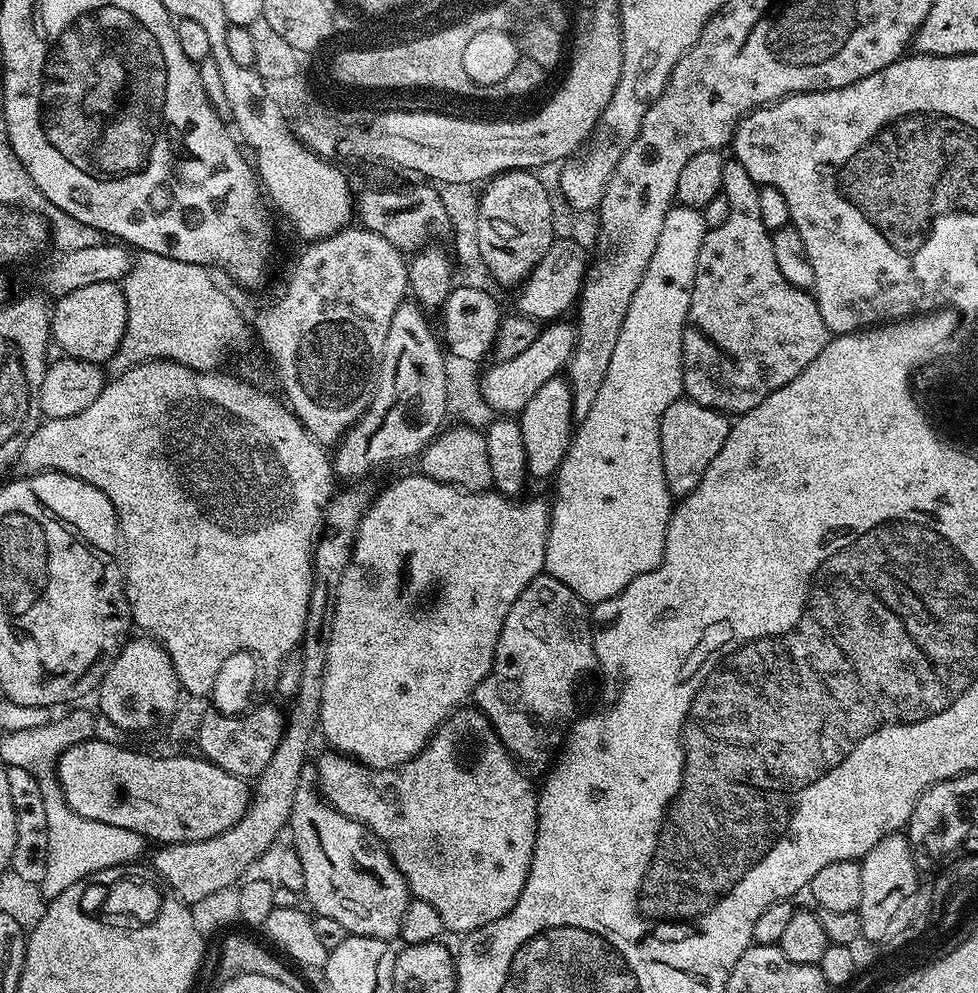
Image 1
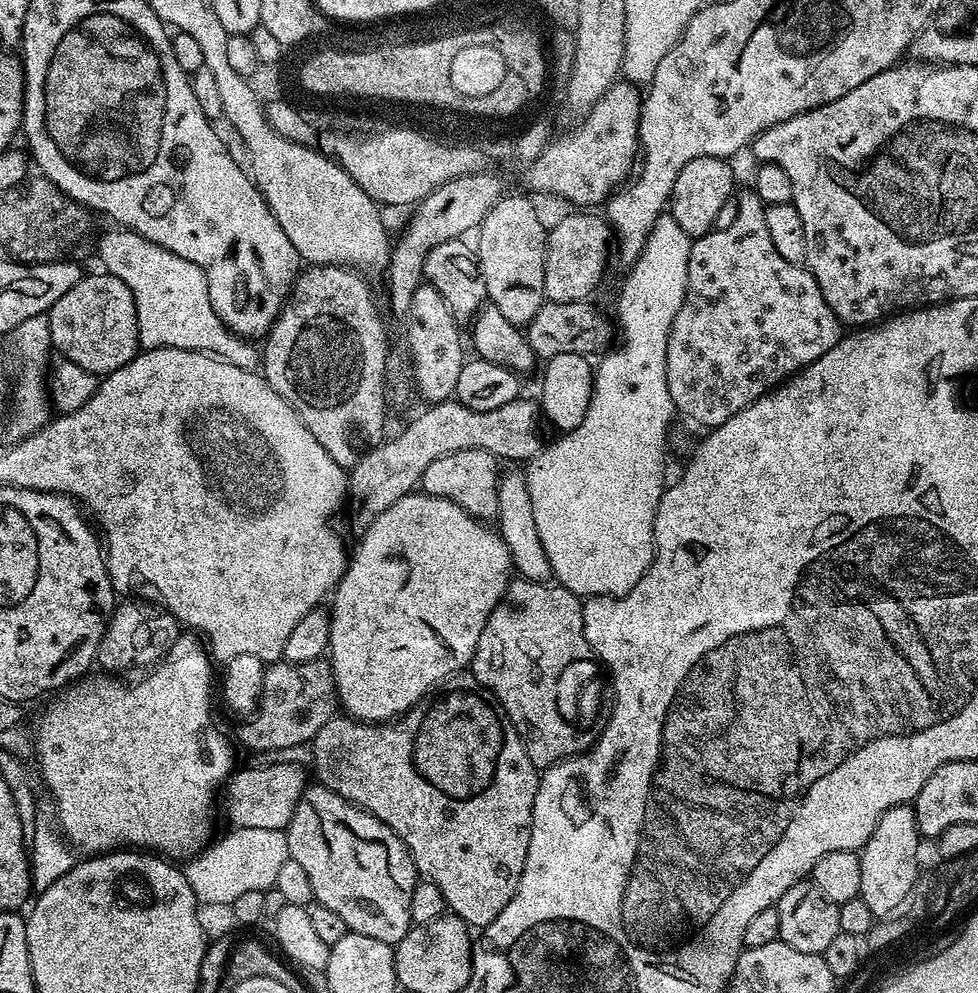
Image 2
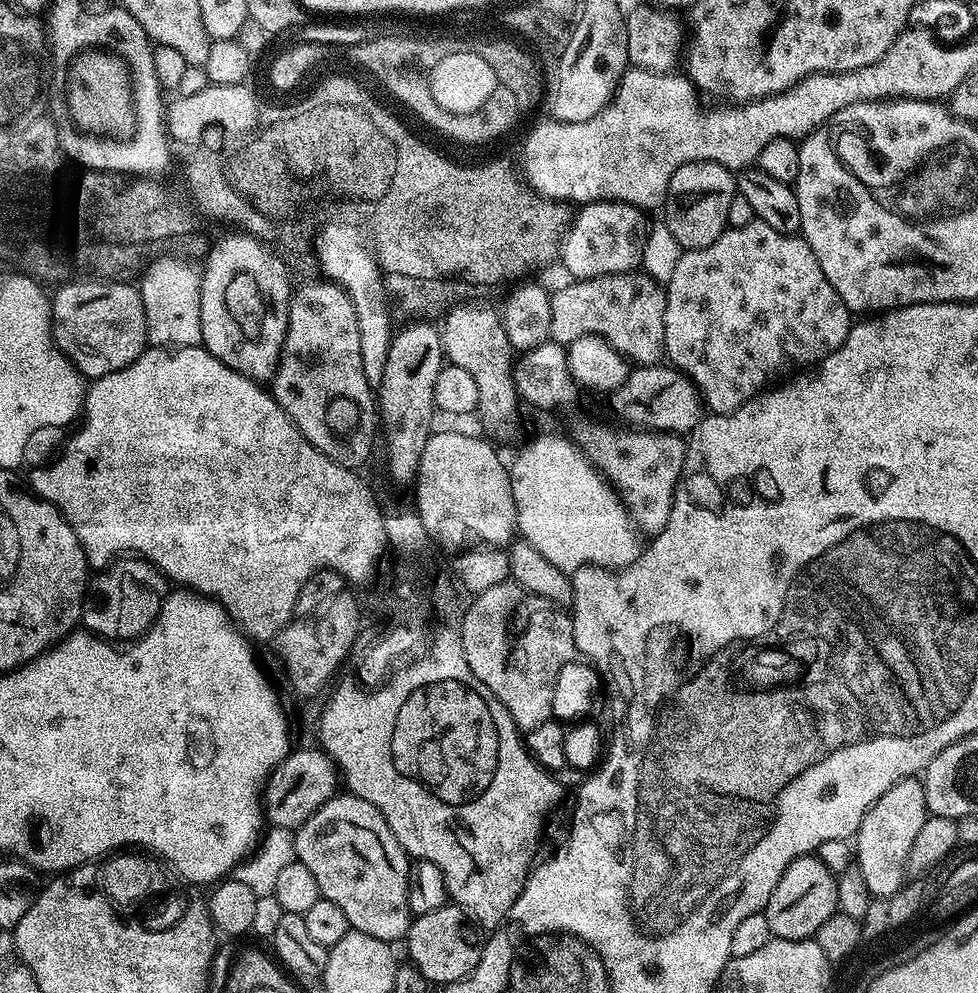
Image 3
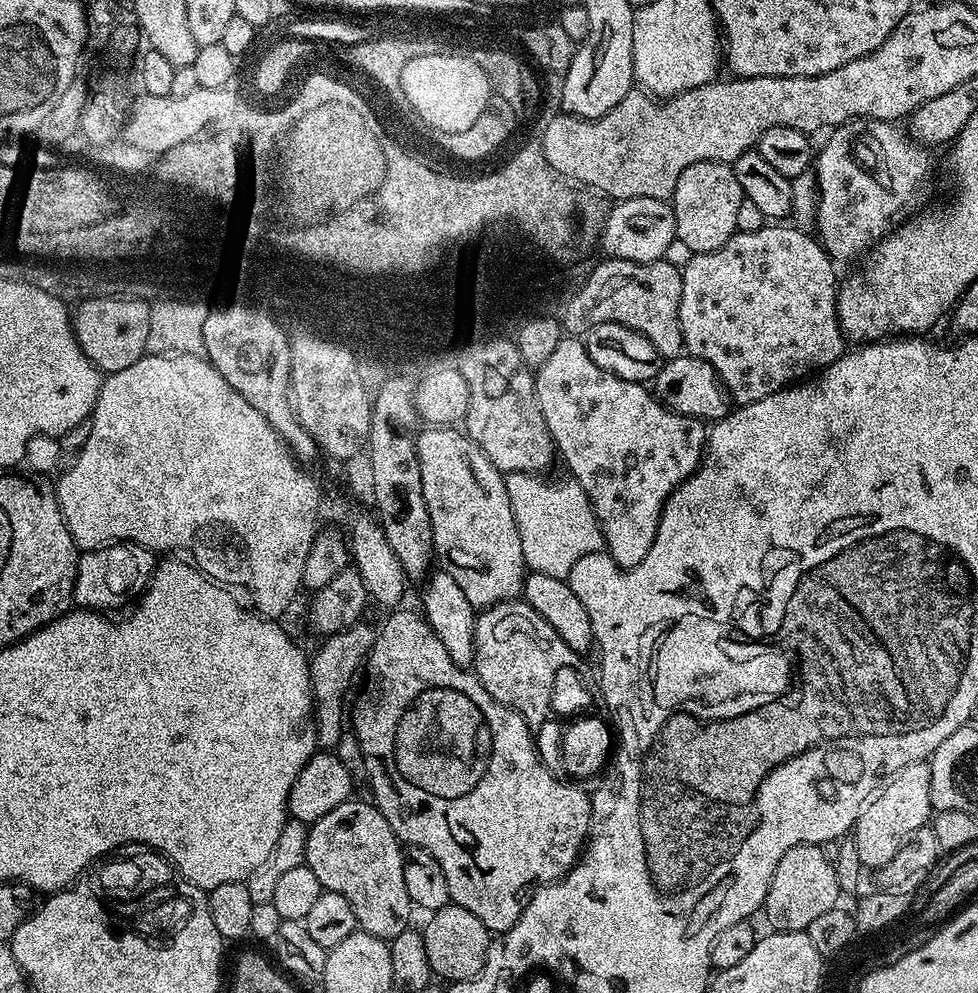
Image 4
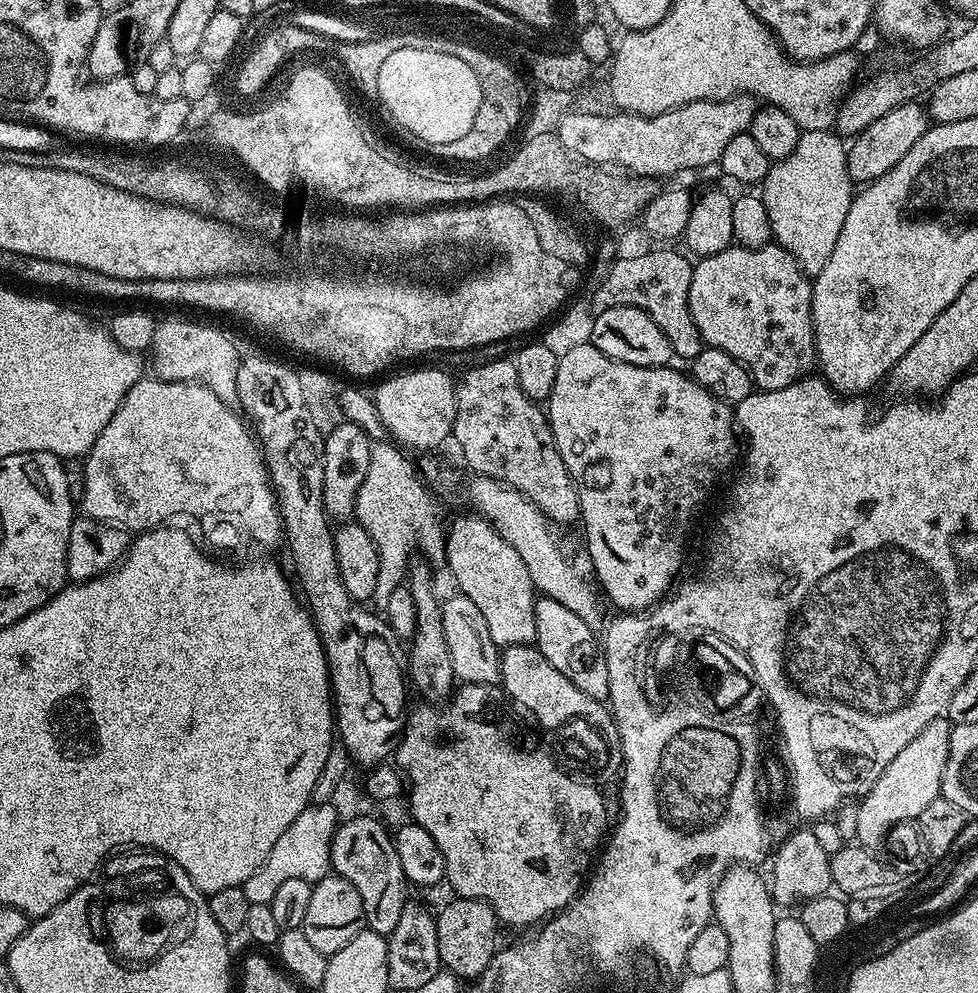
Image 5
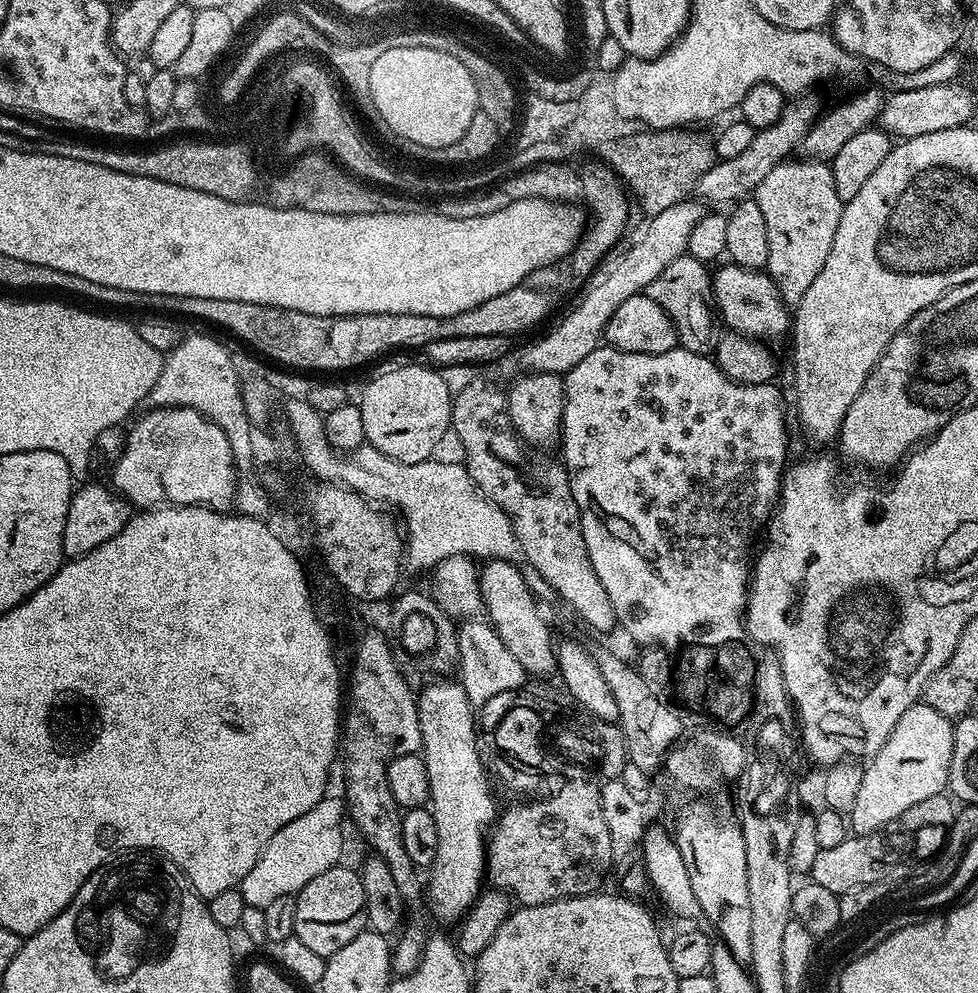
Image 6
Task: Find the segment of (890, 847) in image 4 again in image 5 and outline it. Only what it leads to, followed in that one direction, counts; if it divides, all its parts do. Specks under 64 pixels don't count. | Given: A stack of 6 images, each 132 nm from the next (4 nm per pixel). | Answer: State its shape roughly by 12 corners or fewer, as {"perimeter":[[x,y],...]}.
{"perimeter":[[930,722],[859,801],[859,847],[941,795],[952,728]]}

